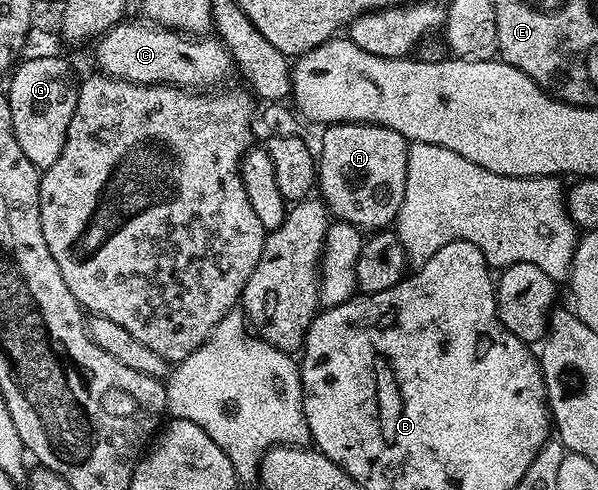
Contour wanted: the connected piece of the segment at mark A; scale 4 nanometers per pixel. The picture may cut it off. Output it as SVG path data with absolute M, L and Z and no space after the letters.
M335 122L322 130L325 131L321 134L316 185L326 210L336 221L356 226L362 232L380 232L392 227L397 221L397 213L403 204L403 192L407 188L407 152L410 143L399 136L399 132L376 126L373 122Z

